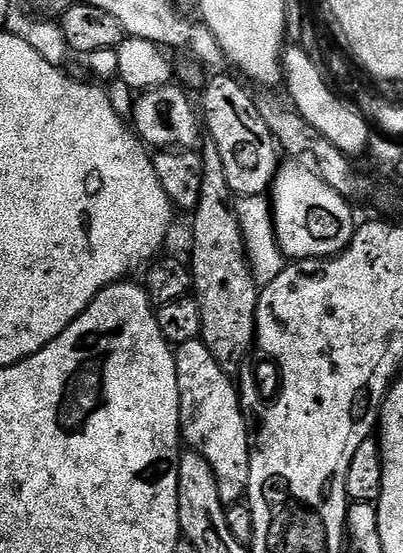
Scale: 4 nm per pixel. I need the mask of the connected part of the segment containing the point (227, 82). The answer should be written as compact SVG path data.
M225 73L214 74L217 76L214 79L212 76L206 82L203 88L205 96L202 97L201 103L199 99L199 107L203 112L204 130L215 145L215 149L219 149L219 157L223 161L223 170L227 173L227 185L233 190L234 196L246 199L256 195L265 195L272 188L273 179L277 176L279 166L277 141L274 139L271 129L267 129L267 121L263 121L263 117L259 113L256 98L252 94L249 96L248 89L250 90L250 88L240 78L237 78L238 80L232 79L229 75L221 74Z

